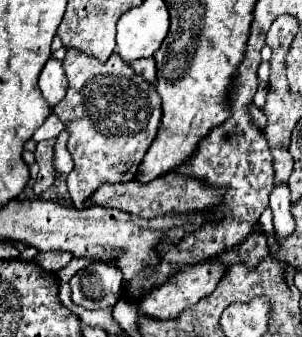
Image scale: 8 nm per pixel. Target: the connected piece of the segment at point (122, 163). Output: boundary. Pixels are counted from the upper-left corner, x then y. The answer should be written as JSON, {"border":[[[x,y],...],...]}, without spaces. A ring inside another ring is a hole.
{"border":[[[69,47],[63,69],[69,77],[69,89],[65,99],[53,107],[53,113],[69,131],[67,149],[75,161],[75,169],[67,177],[67,187],[75,209],[81,209],[101,183],[135,179],[137,167],[157,135],[161,111],[151,107],[135,107],[133,111],[133,105],[161,105],[161,97],[155,85],[135,75],[117,53],[111,53],[107,63],[101,63],[97,57]]]}

